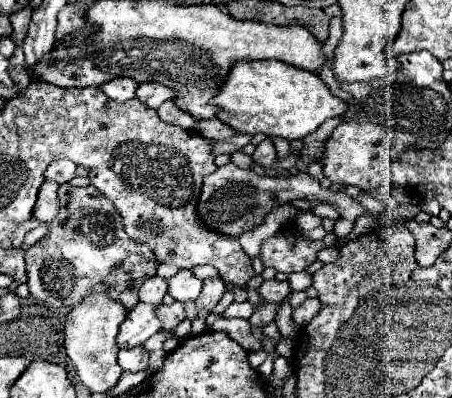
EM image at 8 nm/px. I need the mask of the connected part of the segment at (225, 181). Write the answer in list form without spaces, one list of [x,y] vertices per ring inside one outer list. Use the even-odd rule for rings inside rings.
[[[234,163],[218,167],[216,173],[204,177],[202,195],[200,195],[200,201],[198,201],[198,215],[200,215],[200,219],[206,227],[210,227],[214,231],[220,231],[224,235],[238,237],[244,231],[250,231],[256,225],[260,225],[270,209],[274,209],[278,205],[284,205],[292,199],[308,199],[308,201],[320,201],[320,203],[334,205],[334,209],[338,209],[340,217],[346,217],[350,221],[356,221],[360,215],[372,215],[376,219],[374,213],[366,211],[348,193],[322,189],[320,183],[316,179],[312,179],[308,173],[296,173],[288,179],[260,177],[254,171],[244,171],[244,169],[236,167]]]

